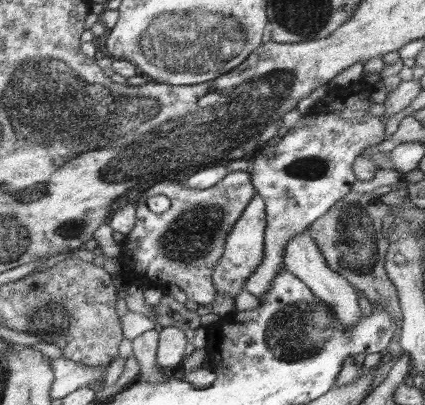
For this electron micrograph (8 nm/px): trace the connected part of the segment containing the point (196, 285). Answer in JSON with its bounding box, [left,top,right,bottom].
[120,171,254,306]

